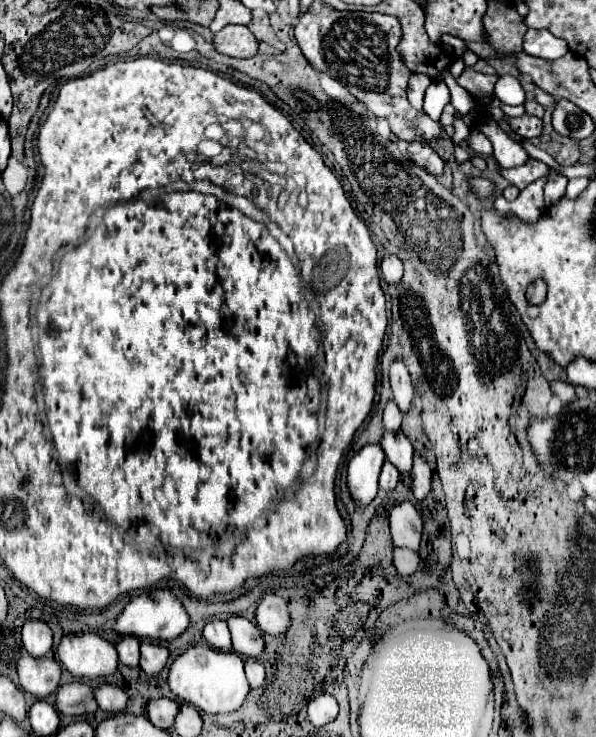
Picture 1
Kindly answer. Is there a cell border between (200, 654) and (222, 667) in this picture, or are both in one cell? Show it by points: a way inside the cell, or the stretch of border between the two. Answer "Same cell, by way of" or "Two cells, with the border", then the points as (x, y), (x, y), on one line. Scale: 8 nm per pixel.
Same cell, by way of (217, 663)

